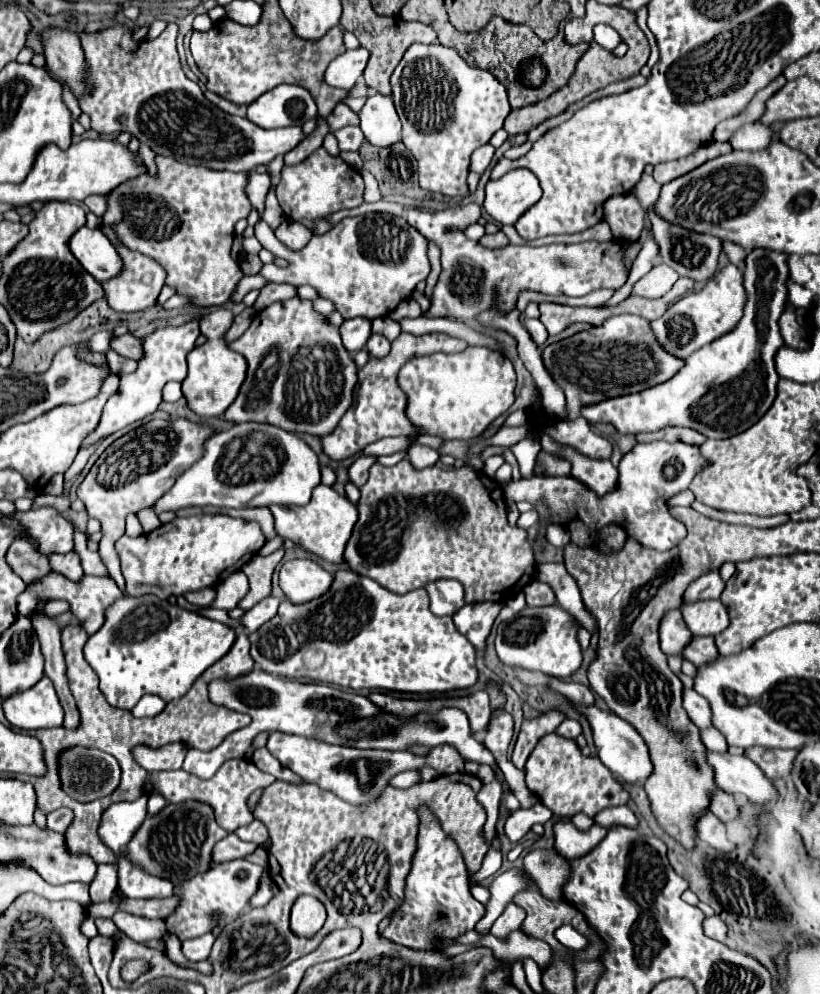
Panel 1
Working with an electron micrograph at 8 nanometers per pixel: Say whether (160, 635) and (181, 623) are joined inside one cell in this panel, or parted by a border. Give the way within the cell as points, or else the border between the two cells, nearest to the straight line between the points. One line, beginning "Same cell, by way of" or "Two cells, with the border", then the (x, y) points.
Same cell, by way of (177, 636)

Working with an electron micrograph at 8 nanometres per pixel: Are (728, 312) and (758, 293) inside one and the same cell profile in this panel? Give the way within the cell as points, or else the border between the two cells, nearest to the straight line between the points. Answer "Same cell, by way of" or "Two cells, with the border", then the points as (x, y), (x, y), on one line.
Two cells, with the border (685, 361), (699, 348), (731, 332), (738, 324), (738, 321), (741, 321), (746, 306), (743, 269)

